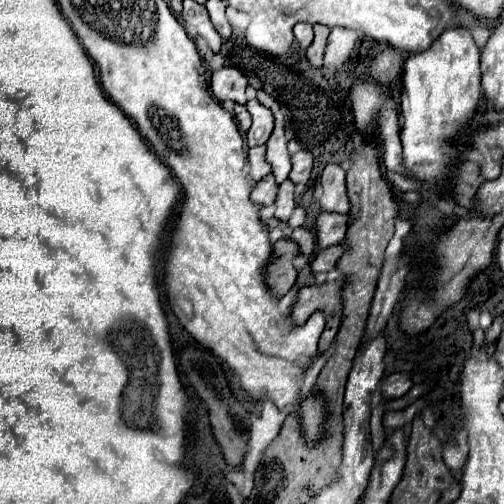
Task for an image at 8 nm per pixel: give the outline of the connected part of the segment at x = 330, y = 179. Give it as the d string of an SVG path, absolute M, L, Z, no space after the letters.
M327 164L321 172L321 188L323 196L319 198L319 206L323 212L339 212L347 214L351 204L347 200L347 184L345 184L345 170L339 164Z

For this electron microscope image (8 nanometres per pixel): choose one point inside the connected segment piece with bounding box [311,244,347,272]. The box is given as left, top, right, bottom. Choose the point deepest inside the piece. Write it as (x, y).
(326, 260)

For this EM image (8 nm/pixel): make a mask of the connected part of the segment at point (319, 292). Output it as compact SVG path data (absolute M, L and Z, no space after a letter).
M337 278L333 282L325 282L321 286L307 286L301 288L297 294L297 302L293 304L293 312L291 318L295 320L295 324L303 324L311 312L315 310L323 310L327 316L327 326L325 332L319 340L319 354L323 354L329 344L333 342L339 324L341 324L341 310L343 310L343 284L347 280L345 278Z

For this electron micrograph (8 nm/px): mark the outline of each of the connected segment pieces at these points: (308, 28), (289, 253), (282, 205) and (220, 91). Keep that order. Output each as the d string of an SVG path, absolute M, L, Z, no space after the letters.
M299 22L299 24L295 24L293 34L295 34L297 42L301 44L301 48L307 48L311 44L311 40L313 40L313 26L307 24L307 22Z
M281 238L273 244L273 258L267 266L267 284L275 290L277 296L283 296L297 278L297 268L293 266L293 258L301 252L293 240Z
M285 180L283 184L279 184L279 194L277 194L277 200L275 200L275 218L279 220L289 220L291 214L293 214L293 208L295 208L295 194L293 194L293 184L291 180Z
M223 66L211 76L211 92L219 102L233 100L239 104L247 102L247 78L233 66Z

